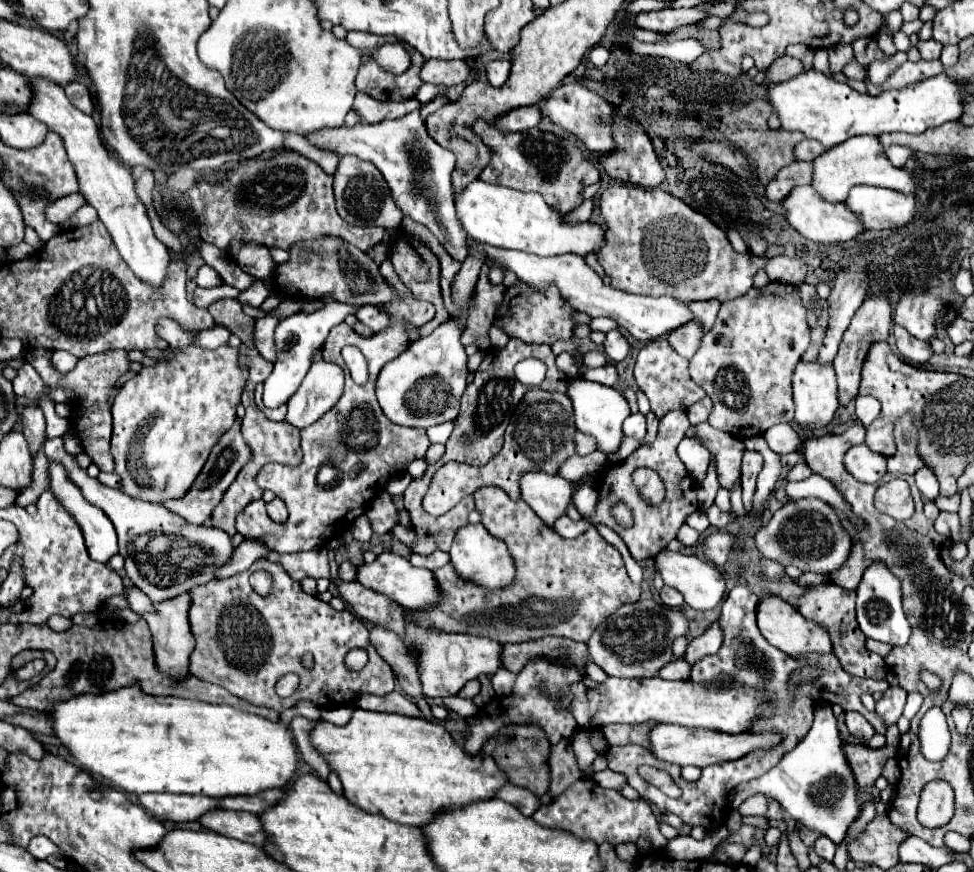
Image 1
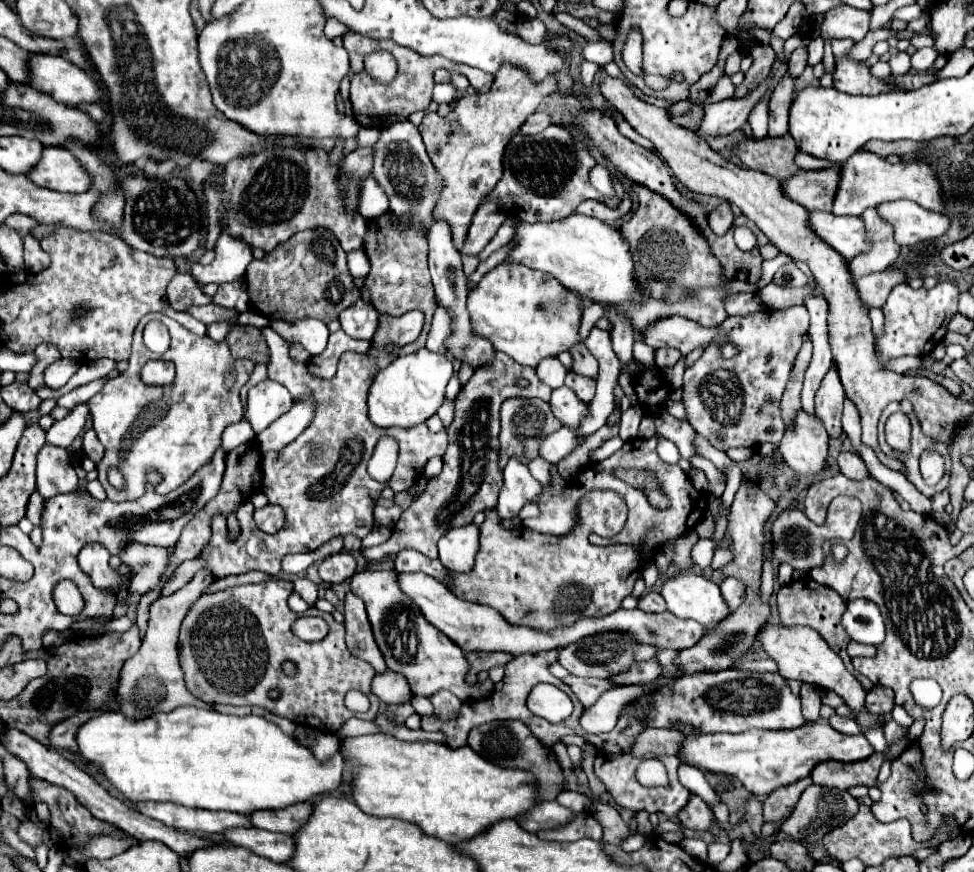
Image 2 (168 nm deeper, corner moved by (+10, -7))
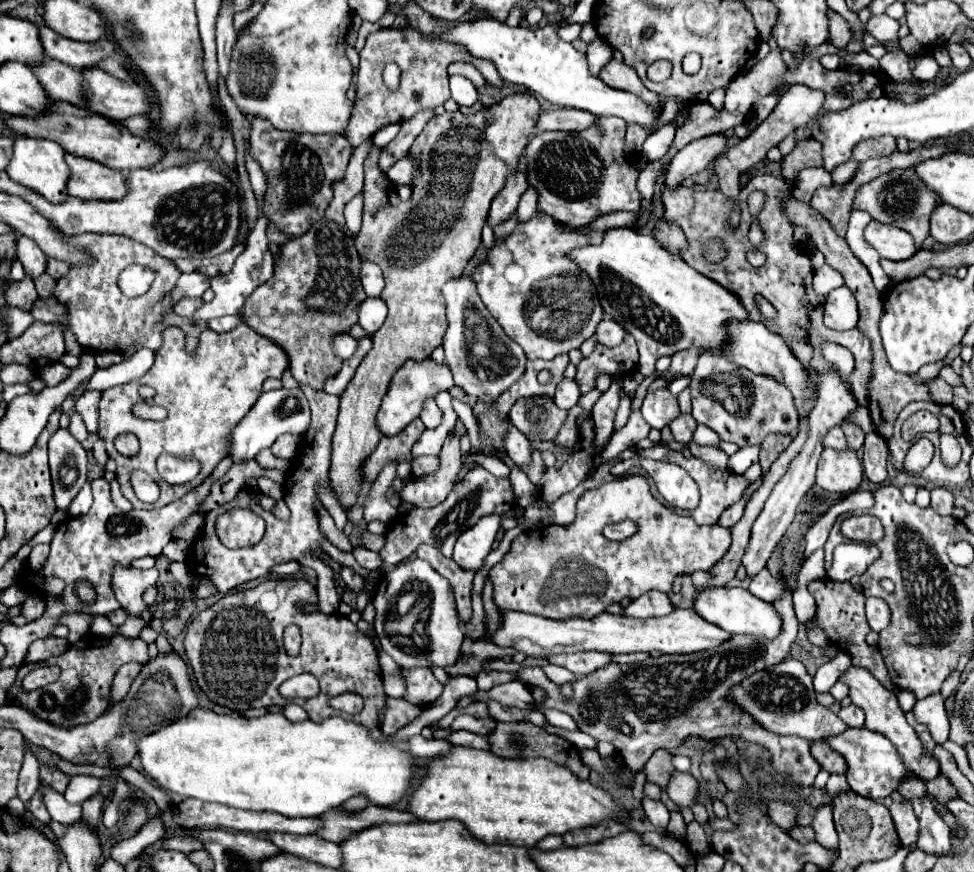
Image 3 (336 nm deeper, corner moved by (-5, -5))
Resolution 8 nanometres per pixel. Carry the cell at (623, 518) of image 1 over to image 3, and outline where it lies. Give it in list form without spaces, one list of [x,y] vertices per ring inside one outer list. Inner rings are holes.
[[[630,475],[624,479],[614,479],[596,489],[590,489],[580,497],[576,521],[568,527],[548,525],[538,527],[538,535],[522,533],[512,541],[508,553],[489,571],[494,583],[494,603],[500,609],[512,609],[532,615],[542,615],[548,619],[570,619],[584,617],[592,619],[602,613],[608,605],[620,603],[622,599],[636,599],[646,591],[664,591],[672,589],[674,577],[678,573],[710,571],[730,547],[730,531],[716,525],[696,525],[694,519],[672,513],[666,505],[658,503],[648,487],[648,481],[642,475]],[[612,521],[636,521],[638,531],[626,541],[608,541],[602,535],[602,529]]]

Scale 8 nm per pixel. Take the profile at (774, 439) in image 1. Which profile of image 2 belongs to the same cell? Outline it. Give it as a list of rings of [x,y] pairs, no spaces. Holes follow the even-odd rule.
[[[739,447],[739,449],[727,449],[725,453],[729,455],[729,459],[731,459],[731,461],[735,461],[735,463],[743,463],[743,461],[747,461],[747,459],[753,455],[753,449]]]

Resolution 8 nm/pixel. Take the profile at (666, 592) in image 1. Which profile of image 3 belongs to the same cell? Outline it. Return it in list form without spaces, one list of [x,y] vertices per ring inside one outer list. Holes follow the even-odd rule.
[[[648,591],[642,597],[634,599],[626,609],[624,615],[634,619],[648,619],[648,617],[664,617],[672,613],[672,603],[666,593],[660,591]]]

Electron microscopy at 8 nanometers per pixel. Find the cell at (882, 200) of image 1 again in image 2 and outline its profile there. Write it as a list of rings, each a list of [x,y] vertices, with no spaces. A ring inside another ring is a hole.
[[[889,201],[877,205],[881,217],[895,229],[895,241],[899,245],[915,245],[919,241],[931,241],[947,233],[951,221],[947,215],[939,215],[923,209],[913,201]]]

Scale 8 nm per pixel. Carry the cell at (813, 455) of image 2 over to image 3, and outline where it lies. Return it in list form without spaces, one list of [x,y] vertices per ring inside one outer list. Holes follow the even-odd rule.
[[[824,449],[818,461],[816,485],[838,495],[854,491],[862,481],[862,465],[854,455],[854,451]]]

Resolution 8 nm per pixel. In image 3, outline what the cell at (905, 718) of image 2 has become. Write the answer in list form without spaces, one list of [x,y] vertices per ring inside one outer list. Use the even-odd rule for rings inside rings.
[[[930,695],[926,699],[916,701],[914,705],[914,715],[916,719],[928,727],[932,739],[942,745],[948,741],[950,733],[950,721],[944,709],[944,697],[942,695]]]

